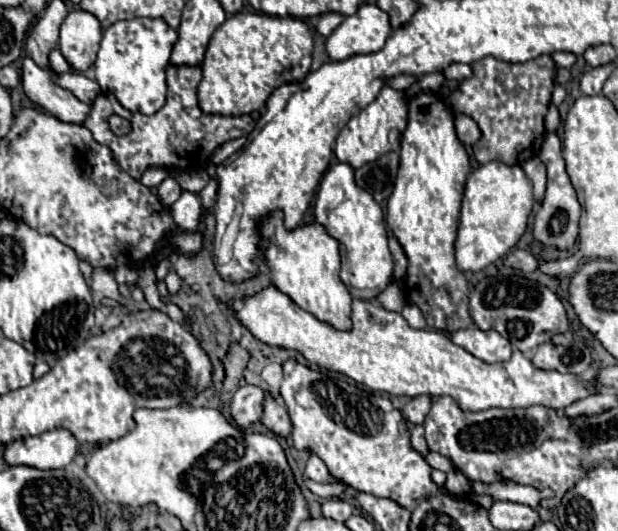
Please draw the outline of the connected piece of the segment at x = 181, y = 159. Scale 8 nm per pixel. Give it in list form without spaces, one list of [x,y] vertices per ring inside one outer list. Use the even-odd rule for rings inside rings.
[[[169,65],[167,67],[167,103],[153,115],[141,115],[141,113],[131,113],[127,109],[121,107],[121,103],[111,95],[111,93],[101,93],[93,105],[91,105],[91,115],[89,119],[83,123],[93,135],[95,135],[95,141],[97,143],[103,143],[107,145],[117,163],[121,165],[123,171],[127,171],[133,179],[139,179],[143,175],[143,171],[147,167],[165,167],[165,169],[203,169],[207,167],[213,151],[223,145],[225,141],[229,139],[237,139],[237,137],[243,137],[243,135],[249,135],[255,127],[255,121],[249,117],[249,115],[239,115],[239,117],[227,117],[227,115],[211,115],[211,113],[203,113],[199,103],[197,103],[197,85],[199,85],[199,79],[201,79],[201,67],[177,67],[177,65]],[[109,115],[121,115],[125,117],[129,123],[131,123],[131,133],[129,135],[123,135],[123,137],[117,137],[115,133],[111,133],[109,125],[107,125],[107,117]]]

